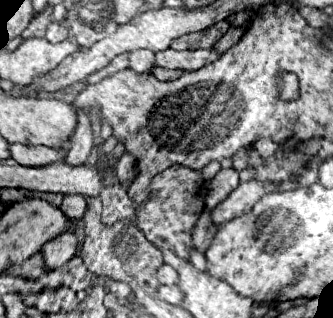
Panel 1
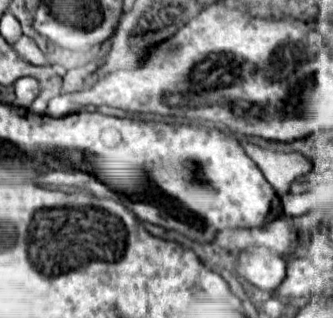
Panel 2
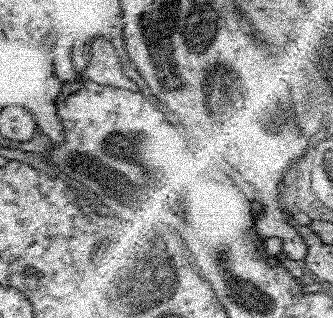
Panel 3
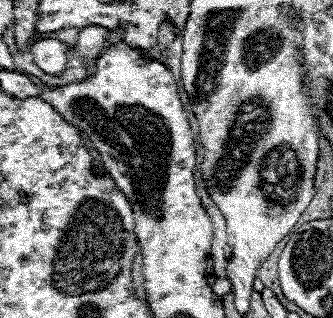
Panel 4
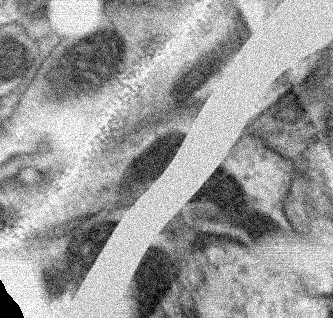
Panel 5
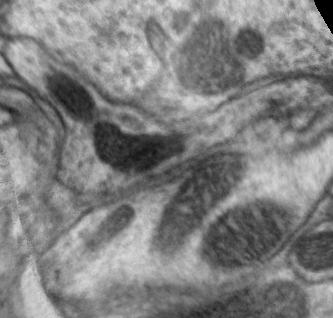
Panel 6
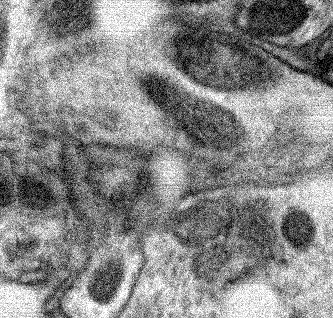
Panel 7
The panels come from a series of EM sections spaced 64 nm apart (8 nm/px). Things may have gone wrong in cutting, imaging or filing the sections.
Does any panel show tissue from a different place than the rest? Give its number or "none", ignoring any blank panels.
1

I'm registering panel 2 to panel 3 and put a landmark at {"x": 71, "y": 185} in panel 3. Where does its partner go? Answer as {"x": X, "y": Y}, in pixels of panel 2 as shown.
{"x": 186, "y": 247}

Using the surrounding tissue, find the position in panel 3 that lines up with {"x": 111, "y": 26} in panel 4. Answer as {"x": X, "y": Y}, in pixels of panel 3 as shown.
{"x": 50, "y": 74}

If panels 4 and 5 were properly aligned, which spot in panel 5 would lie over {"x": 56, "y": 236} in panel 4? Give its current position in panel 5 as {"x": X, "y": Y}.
{"x": 158, "y": 314}

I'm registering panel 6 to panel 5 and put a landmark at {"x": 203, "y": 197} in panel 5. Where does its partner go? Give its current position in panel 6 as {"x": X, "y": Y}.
{"x": 131, "y": 138}

